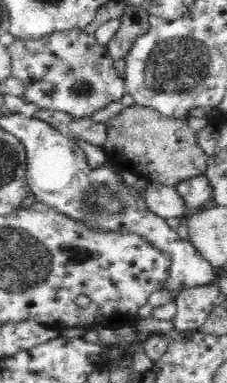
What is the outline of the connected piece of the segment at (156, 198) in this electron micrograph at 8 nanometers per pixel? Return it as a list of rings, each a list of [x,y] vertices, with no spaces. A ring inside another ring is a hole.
[[[151,182],[144,192],[138,193],[138,196],[142,197],[148,209],[164,219],[181,218],[189,214],[186,201],[181,198],[175,186],[164,186]]]

